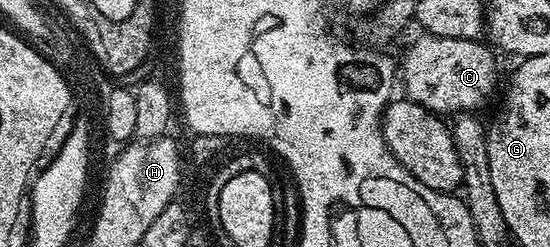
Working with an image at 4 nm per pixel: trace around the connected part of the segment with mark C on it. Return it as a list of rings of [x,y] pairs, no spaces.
[[[424,33],[408,47],[404,64],[399,64],[398,75],[404,78],[403,94],[422,105],[433,115],[455,117],[461,113],[480,113],[492,99],[496,91],[496,59],[491,46],[483,47],[483,42],[475,39],[455,39],[454,37],[434,37]]]

